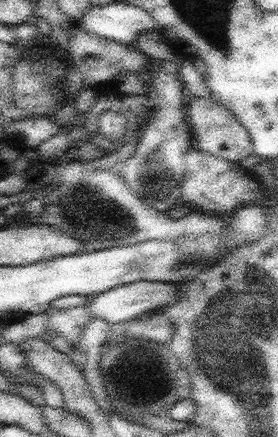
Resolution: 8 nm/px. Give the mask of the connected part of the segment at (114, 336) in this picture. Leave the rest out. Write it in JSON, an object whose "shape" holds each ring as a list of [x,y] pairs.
{"shape":[[[159,314],[146,319],[146,321],[137,318],[128,322],[110,325],[106,344],[118,339],[124,339],[124,337],[144,337],[144,339],[152,339],[152,341],[158,341],[158,343],[166,345],[174,336],[172,332],[174,332],[174,327],[172,327],[170,319],[166,314]]]}

